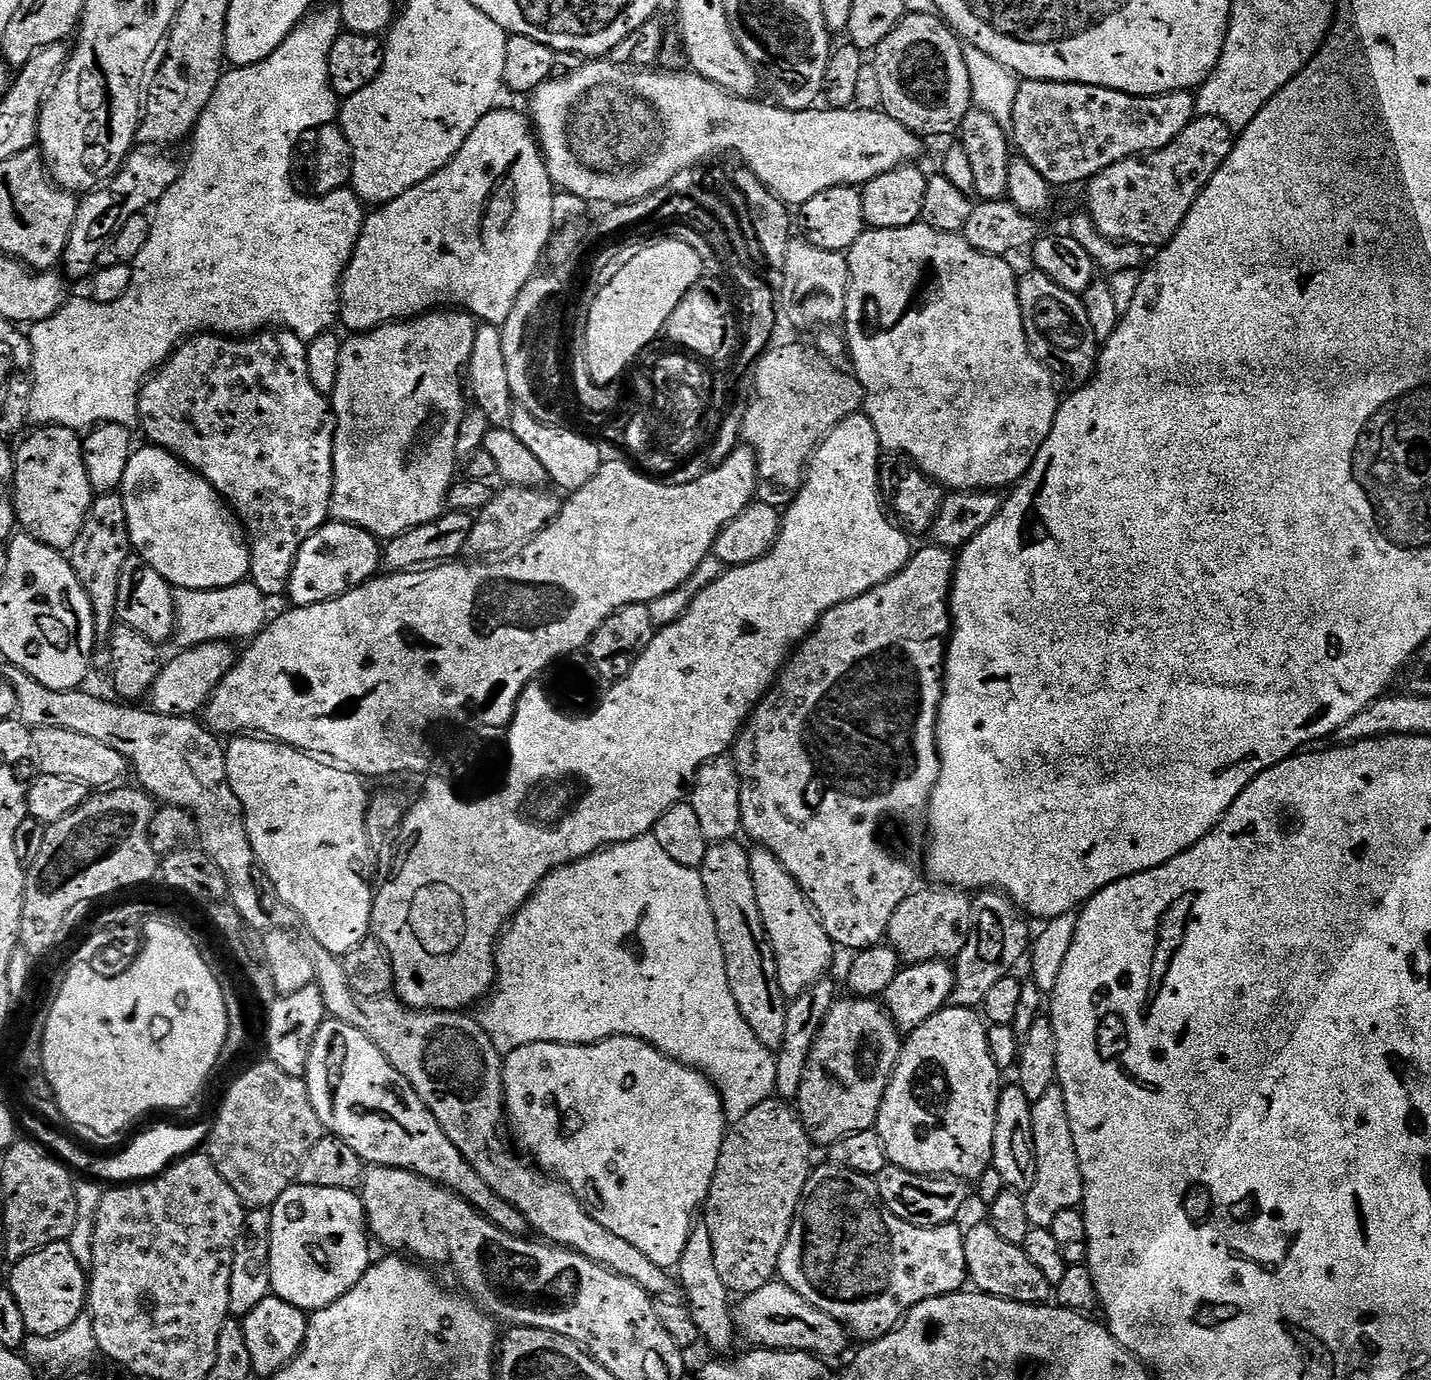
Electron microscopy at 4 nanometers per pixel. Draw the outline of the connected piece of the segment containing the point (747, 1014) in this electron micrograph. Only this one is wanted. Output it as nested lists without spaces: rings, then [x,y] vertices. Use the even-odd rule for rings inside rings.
[[[723,840],[720,844],[712,844],[698,871],[702,878],[702,886],[706,886],[706,898],[710,902],[710,914],[714,914],[714,926],[718,926],[718,942],[722,942],[722,954],[726,958],[726,978],[730,978],[730,994],[734,994],[734,1002],[738,1002],[738,1010],[742,1010],[742,1018],[746,1018],[746,1026],[750,1026],[750,1030],[758,1034],[758,1042],[762,1042],[762,1046],[767,1048],[779,1050],[782,1046],[782,1038],[786,1038],[786,1014],[789,1001],[782,994],[782,986],[778,986],[778,966],[772,953],[772,944],[768,941],[768,931],[764,929],[762,914],[758,914],[758,898],[754,898],[754,878],[750,874],[749,849],[747,847],[744,849],[736,840]]]

